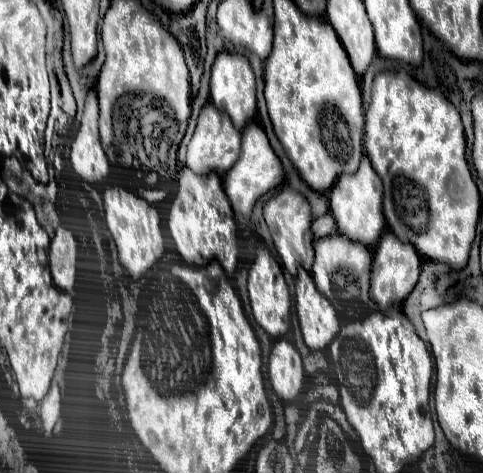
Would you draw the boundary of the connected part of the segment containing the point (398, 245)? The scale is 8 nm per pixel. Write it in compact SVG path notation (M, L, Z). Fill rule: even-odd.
M390 230L384 232L374 254L374 270L370 280L372 300L380 306L380 310L388 310L390 306L402 304L408 298L410 290L414 290L418 276L420 276L420 256L414 250L414 246L410 242L400 242Z

